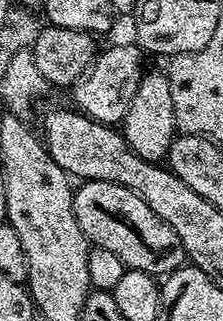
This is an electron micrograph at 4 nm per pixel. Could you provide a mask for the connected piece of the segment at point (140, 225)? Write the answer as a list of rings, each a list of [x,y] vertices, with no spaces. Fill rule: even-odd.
[[[83,184],[80,186],[83,187],[80,190],[78,187],[72,200],[73,212],[79,219],[81,232],[87,235],[88,243],[105,248],[116,256],[121,256],[121,260],[127,267],[152,276],[169,275],[184,265],[185,255],[181,236],[177,236],[177,232],[173,228],[169,228],[169,224],[165,224],[165,220],[161,220],[161,216],[157,216],[157,212],[153,212],[153,208],[149,208],[149,204],[145,204],[141,200],[141,196],[130,193],[123,186],[110,184]]]

